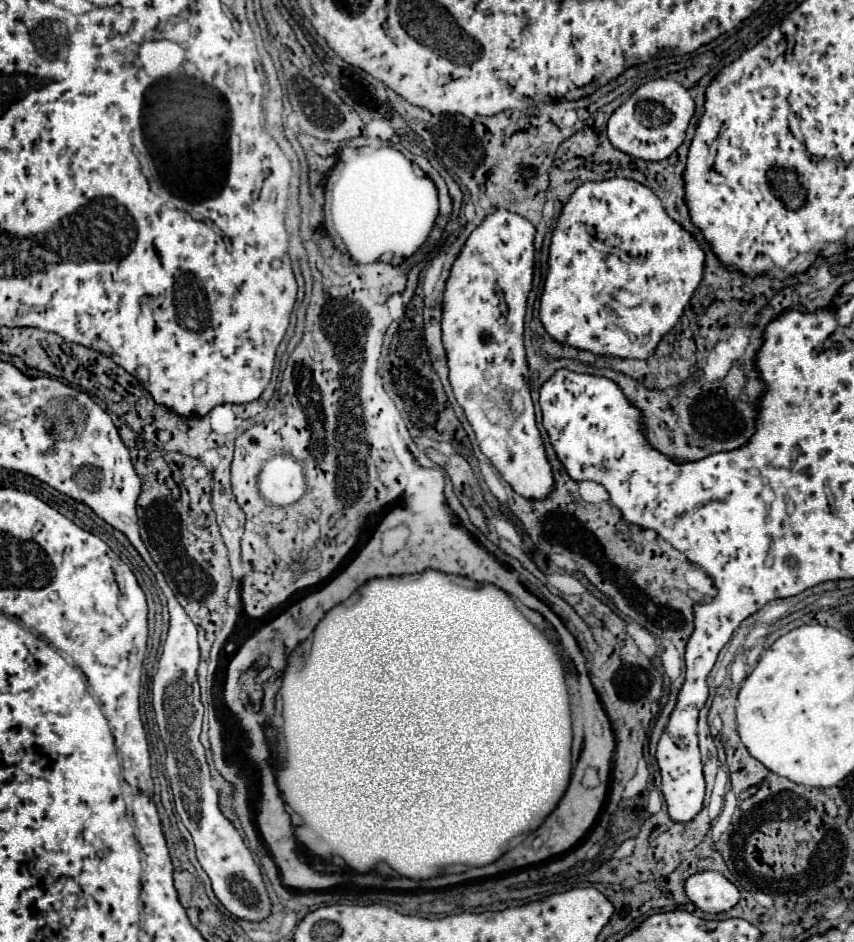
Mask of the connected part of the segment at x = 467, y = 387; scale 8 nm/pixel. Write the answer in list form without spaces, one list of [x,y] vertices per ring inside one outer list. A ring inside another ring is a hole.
[[[496,209],[470,233],[450,269],[450,277],[446,279],[442,301],[442,343],[448,357],[448,379],[454,397],[464,409],[464,415],[476,433],[480,451],[494,463],[494,467],[516,493],[528,499],[544,499],[554,489],[554,477],[544,453],[540,431],[534,421],[534,405],[526,381],[528,363],[524,351],[524,311],[534,277],[534,233],[536,229],[530,221],[506,209]],[[500,387],[502,405],[498,407],[496,401],[488,401],[488,395]],[[512,397],[522,397],[522,411],[518,411],[514,419]]]

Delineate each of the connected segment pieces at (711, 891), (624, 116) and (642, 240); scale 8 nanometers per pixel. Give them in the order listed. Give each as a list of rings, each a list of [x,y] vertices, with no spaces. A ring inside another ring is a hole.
[[[700,871],[688,877],[686,895],[698,909],[706,913],[728,911],[740,899],[738,887],[716,871]]]
[[[654,79],[650,83],[640,85],[610,115],[606,123],[606,133],[610,143],[622,153],[628,153],[644,161],[662,161],[682,145],[692,115],[694,115],[694,101],[680,83],[672,79]]]
[[[615,177],[608,181],[586,181],[570,195],[556,221],[548,275],[540,297],[540,321],[548,335],[564,345],[590,351],[594,355],[610,355],[620,359],[650,359],[660,339],[678,323],[684,307],[702,279],[704,251],[696,239],[672,221],[660,199],[644,189],[642,183]],[[610,303],[618,317],[610,315],[604,305]]]

